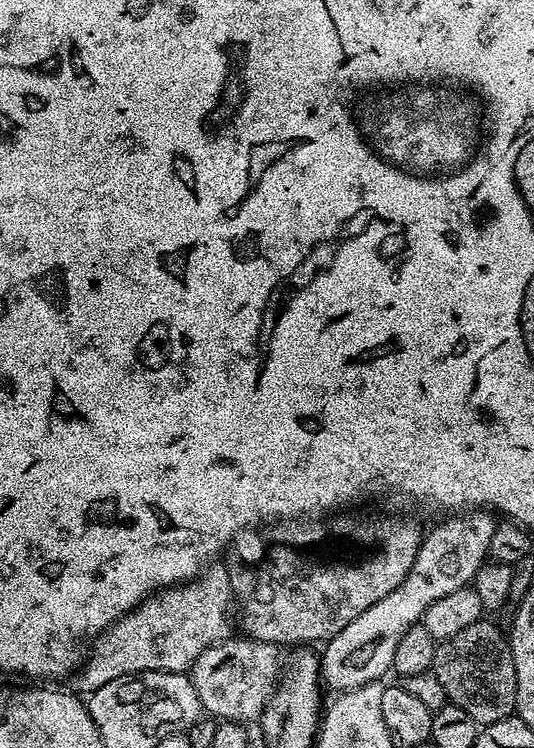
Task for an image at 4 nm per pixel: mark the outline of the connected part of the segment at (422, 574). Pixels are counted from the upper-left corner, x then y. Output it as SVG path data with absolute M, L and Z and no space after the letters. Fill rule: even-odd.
M483 508L464 510L449 516L452 516L449 520L423 533L414 566L402 586L386 594L382 602L374 602L370 610L362 610L362 614L358 614L358 618L354 618L346 630L323 645L320 674L323 683L333 688L333 693L349 692L352 688L360 688L384 678L380 676L389 675L394 650L398 650L402 634L421 623L424 611L438 602L438 598L446 598L446 594L452 594L454 590L469 587L480 567L489 559L497 517Z

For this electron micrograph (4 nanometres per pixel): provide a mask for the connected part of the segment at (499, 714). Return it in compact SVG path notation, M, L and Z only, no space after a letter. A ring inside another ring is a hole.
M481 618L474 621L466 630L454 634L454 638L442 640L437 643L432 673L442 682L442 690L446 690L449 701L454 706L462 706L470 718L474 718L477 726L493 724L502 718L513 715L516 712L516 671L514 670L514 658L509 647L510 640L507 635L500 633L496 624L491 624L491 619Z

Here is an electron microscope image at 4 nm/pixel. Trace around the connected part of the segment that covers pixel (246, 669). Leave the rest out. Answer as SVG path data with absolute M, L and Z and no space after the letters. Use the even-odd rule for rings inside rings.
M229 638L207 648L192 663L190 679L201 709L217 721L233 720L245 726L259 721L282 668L279 647L261 640Z

